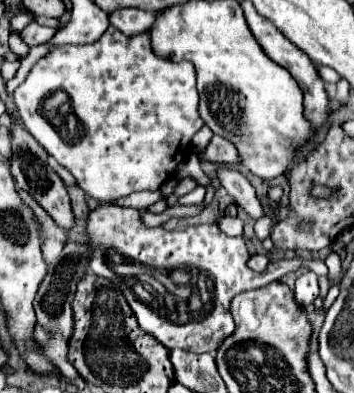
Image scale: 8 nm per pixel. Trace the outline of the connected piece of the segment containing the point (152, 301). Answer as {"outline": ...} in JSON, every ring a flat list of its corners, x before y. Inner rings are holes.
{"outline":[[104,203,90,213,86,233,94,247,90,269,122,289,142,331,168,349,178,347,192,353,212,353,236,329,230,315,234,295,264,287,302,267,314,271,318,277,328,275,324,261,300,257,272,261,264,273,256,273,248,267,250,253,244,239,228,237,218,225,194,225,184,231,148,229,136,209,114,203]]}

